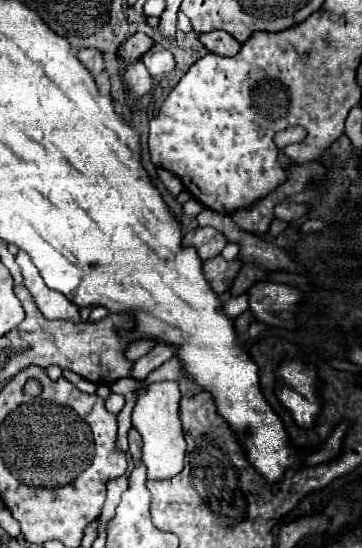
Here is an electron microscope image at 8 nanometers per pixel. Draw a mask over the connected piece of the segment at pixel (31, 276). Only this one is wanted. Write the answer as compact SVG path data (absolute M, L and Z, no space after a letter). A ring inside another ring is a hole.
M18 252L16 256L16 262L18 266L22 268L22 274L24 274L24 286L28 288L28 292L34 296L36 304L38 304L38 310L48 318L48 320L80 320L78 316L78 308L60 292L56 290L50 290L38 268L32 264L30 256L26 256L26 252Z

